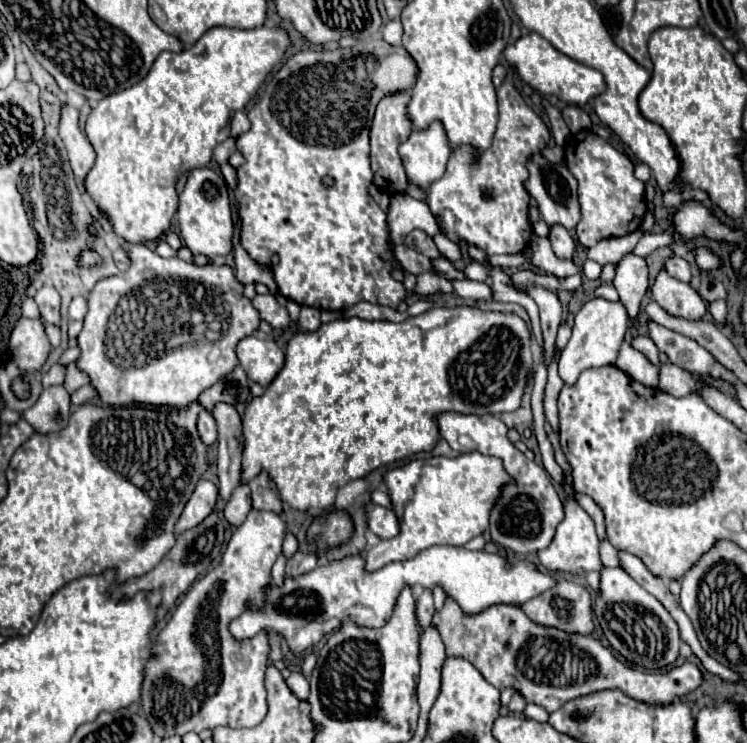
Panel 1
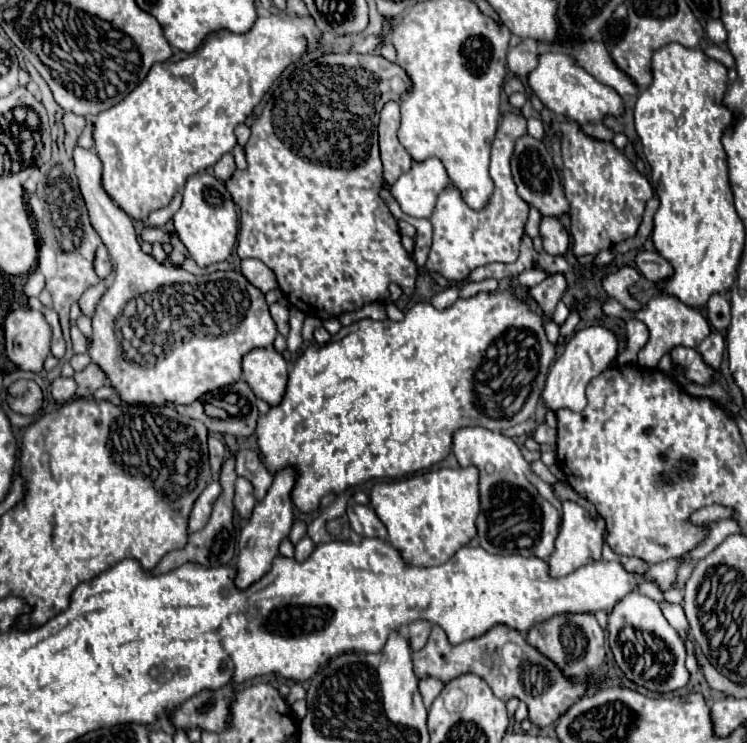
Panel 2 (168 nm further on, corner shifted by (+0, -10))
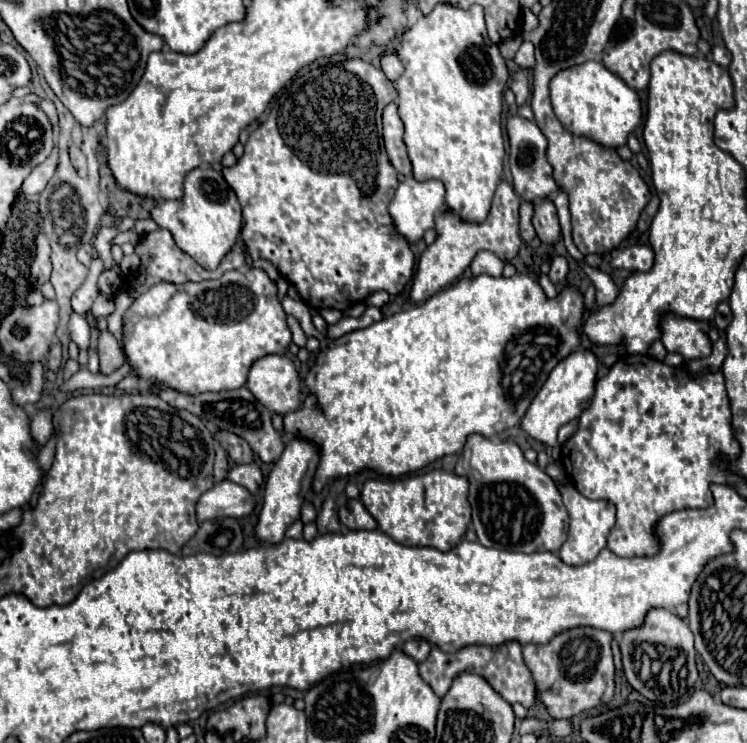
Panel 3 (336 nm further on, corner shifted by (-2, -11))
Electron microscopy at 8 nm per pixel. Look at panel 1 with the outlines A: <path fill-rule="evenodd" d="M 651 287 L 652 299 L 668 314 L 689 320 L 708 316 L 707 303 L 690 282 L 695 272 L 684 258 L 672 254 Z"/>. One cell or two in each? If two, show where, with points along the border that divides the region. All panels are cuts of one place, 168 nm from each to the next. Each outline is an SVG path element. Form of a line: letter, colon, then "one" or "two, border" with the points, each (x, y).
A: two, border (663, 269), (674, 278), (689, 283)

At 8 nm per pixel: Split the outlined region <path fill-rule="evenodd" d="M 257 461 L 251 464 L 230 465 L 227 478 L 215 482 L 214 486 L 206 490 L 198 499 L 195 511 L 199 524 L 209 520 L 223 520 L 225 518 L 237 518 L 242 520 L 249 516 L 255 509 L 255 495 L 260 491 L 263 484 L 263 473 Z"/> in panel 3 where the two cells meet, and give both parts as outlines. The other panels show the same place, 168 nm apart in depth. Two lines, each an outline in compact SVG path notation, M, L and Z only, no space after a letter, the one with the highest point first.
M257 461L251 464L230 465L227 479L230 479L230 481L233 481L238 485L242 485L252 496L255 496L258 495L260 485L264 482L263 473L260 469Z
M230 479L215 482L198 499L195 511L199 524L209 520L249 516L255 507L255 496Z

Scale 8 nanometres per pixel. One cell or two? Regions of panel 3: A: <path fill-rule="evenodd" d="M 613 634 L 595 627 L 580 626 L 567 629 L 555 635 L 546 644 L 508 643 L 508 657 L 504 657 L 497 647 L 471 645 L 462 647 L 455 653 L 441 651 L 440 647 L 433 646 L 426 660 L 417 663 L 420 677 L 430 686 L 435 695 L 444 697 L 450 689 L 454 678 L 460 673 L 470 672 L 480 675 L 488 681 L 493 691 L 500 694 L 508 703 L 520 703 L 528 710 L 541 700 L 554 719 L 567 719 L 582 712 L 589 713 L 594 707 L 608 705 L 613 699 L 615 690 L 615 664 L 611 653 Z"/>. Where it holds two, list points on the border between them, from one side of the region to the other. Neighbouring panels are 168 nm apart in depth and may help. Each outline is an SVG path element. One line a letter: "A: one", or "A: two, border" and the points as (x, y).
A: two, border (523, 645), (522, 658), (537, 686), (540, 699)

